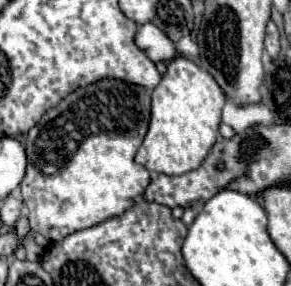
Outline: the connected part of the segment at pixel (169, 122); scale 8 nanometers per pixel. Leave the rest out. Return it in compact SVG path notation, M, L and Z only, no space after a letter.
M179 56L167 66L167 74L153 90L151 122L135 160L155 174L185 174L201 166L217 140L221 124L223 90L199 64Z

